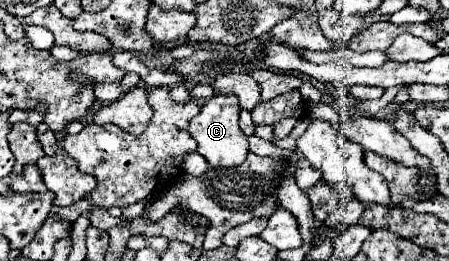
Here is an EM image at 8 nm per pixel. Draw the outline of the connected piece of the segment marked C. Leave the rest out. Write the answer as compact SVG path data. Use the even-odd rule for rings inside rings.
M214 95L208 103L200 109L200 113L190 121L190 133L198 143L198 153L204 155L208 167L236 167L244 163L248 155L248 137L238 127L238 113L240 105L236 95Z

